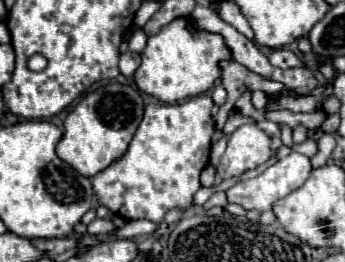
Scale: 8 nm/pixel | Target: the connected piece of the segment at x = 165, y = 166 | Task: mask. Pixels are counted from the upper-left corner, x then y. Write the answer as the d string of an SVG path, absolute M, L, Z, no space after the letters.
M197 96L187 100L185 104L149 104L145 108L143 120L127 148L127 152L113 162L103 172L95 174L91 178L95 196L99 204L107 206L113 214L125 218L125 220L151 220L159 224L167 210L171 208L191 208L193 194L199 190L199 174L209 162L209 148L211 148L211 136L215 132L213 118L211 118L211 106L213 100L209 96Z

